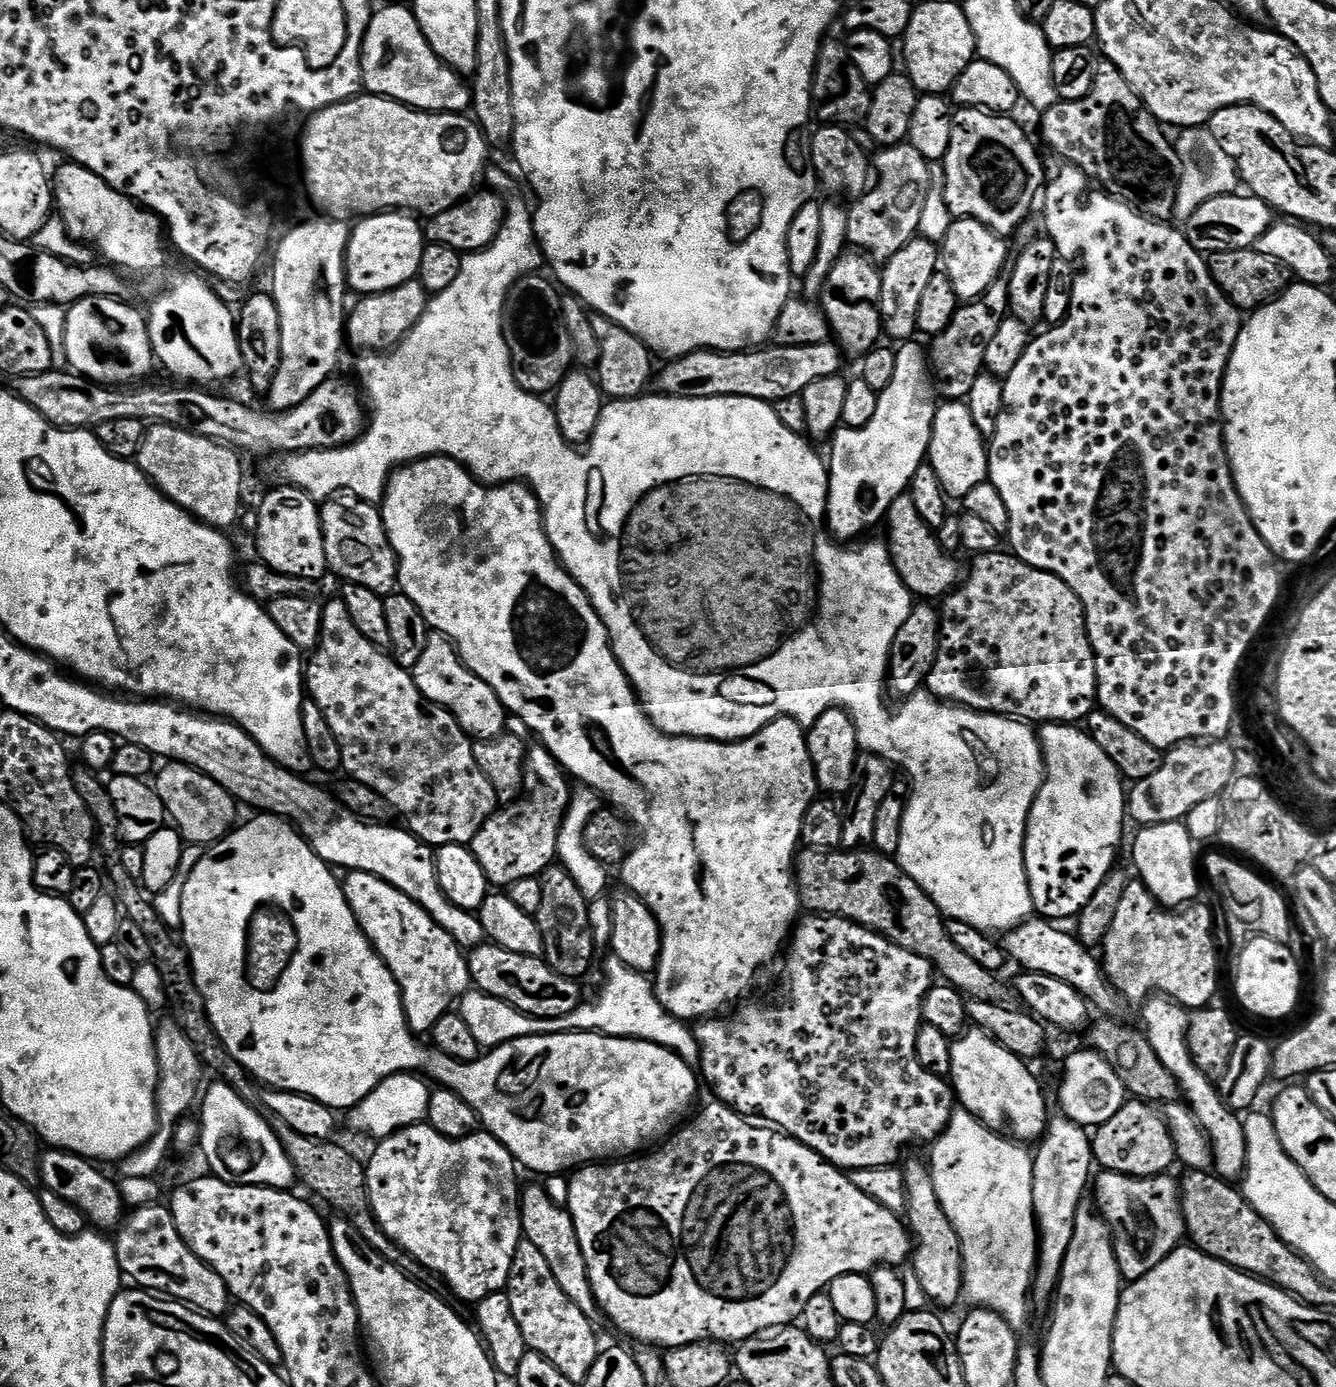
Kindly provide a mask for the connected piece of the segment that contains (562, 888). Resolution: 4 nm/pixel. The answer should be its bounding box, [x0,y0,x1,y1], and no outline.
[534,866,598,981]

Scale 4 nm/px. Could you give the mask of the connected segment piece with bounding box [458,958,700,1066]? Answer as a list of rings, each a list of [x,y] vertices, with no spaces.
[[[608,958],[604,964],[604,985],[600,988],[596,1000],[582,1002],[570,1014],[556,1016],[553,1020],[542,1020],[539,1016],[528,1016],[512,1004],[481,992],[469,990],[460,997],[458,1011],[466,1018],[466,1026],[474,1030],[474,1038],[485,1045],[505,1044],[507,1040],[517,1040],[527,1036],[545,1036],[558,1031],[601,1032],[603,1036],[617,1036],[627,1040],[649,1040],[663,1048],[676,1052],[688,1064],[696,1066],[700,1062],[700,1047],[696,1033],[685,1021],[671,1016],[658,1002],[653,981],[645,973],[631,969],[618,959]]]

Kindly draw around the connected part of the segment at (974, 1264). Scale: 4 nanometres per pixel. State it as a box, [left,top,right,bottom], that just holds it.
[930,1110,1038,1322]

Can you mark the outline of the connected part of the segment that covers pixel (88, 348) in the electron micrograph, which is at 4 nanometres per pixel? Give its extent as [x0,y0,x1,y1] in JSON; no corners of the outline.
[66,296,154,386]

